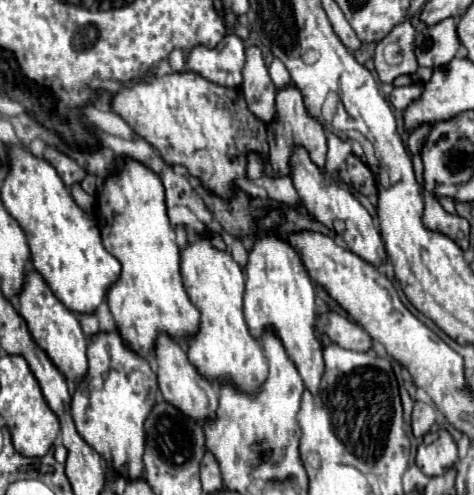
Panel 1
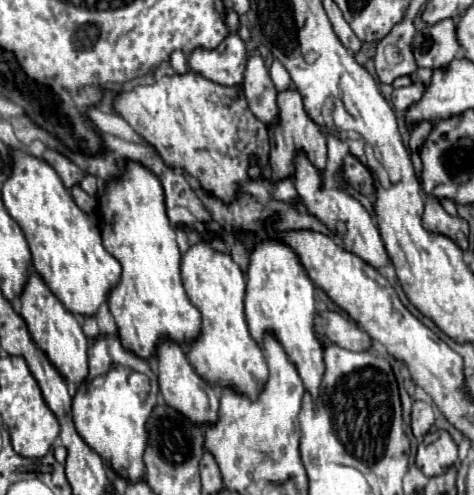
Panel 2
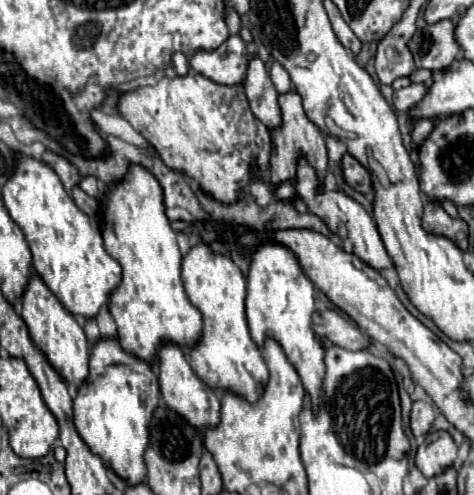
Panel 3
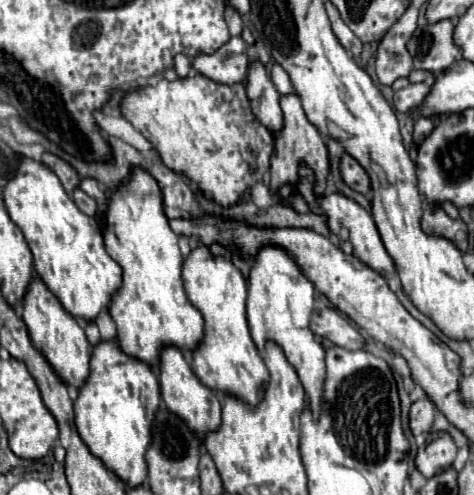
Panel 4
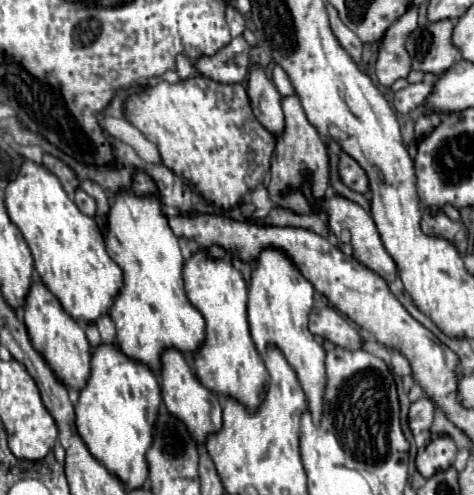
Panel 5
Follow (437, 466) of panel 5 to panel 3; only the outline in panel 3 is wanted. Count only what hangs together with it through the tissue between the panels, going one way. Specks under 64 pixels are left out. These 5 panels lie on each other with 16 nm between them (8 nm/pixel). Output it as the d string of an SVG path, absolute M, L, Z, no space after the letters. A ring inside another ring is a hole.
M436 432L428 438L426 444L418 448L416 454L416 468L426 476L432 478L436 474L442 474L448 466L456 460L456 444L448 432Z

